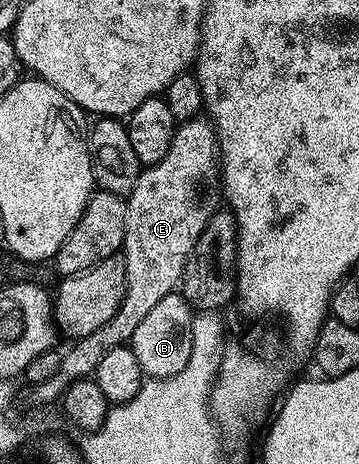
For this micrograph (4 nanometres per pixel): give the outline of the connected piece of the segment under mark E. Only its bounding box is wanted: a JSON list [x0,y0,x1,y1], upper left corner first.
[61,119,218,381]

